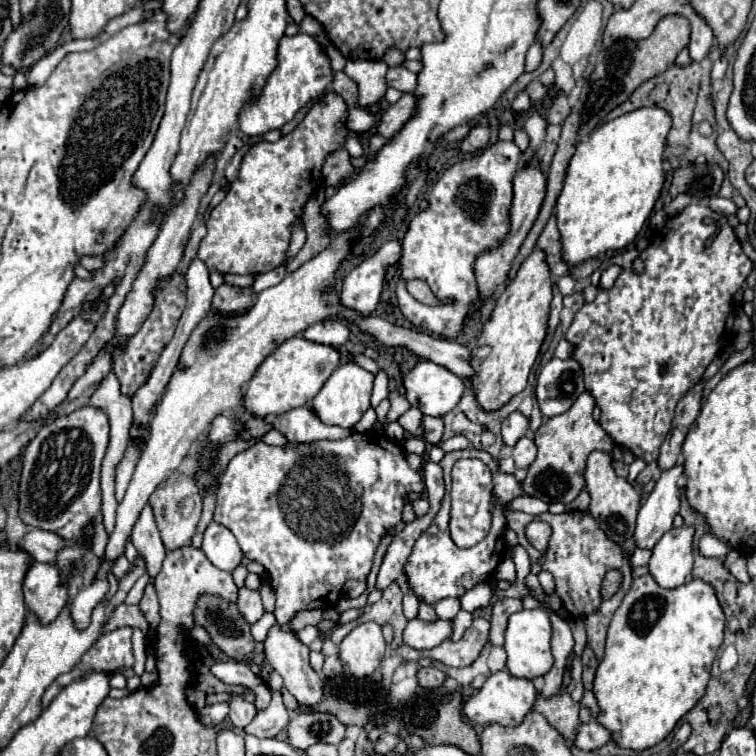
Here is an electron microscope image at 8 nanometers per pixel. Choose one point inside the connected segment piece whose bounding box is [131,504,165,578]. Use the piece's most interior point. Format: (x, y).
(145, 537)

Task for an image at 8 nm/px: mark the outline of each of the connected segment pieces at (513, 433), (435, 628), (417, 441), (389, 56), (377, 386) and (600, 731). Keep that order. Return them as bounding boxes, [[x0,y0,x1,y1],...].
[[501,412,529,446],[403,618,453,650],[403,436,425,454],[381,48,405,66],[371,370,389,408],[575,720,611,750]]

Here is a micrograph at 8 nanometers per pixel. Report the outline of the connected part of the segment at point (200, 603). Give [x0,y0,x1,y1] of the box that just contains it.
[193,596,257,662]

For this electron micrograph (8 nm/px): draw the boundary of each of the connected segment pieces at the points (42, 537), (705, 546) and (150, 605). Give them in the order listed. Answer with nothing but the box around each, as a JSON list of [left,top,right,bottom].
[[19,530,65,564],[699,534,733,560],[139,584,159,628]]

